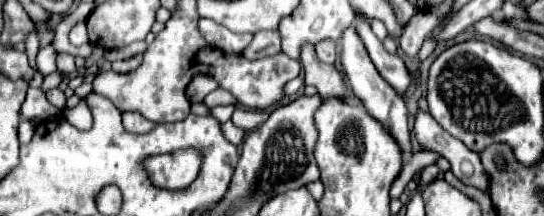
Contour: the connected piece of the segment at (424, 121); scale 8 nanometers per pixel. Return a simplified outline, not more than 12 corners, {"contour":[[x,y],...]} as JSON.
{"contour":[[418,112],[422,148],[444,156],[456,178],[488,190],[478,154]]}

